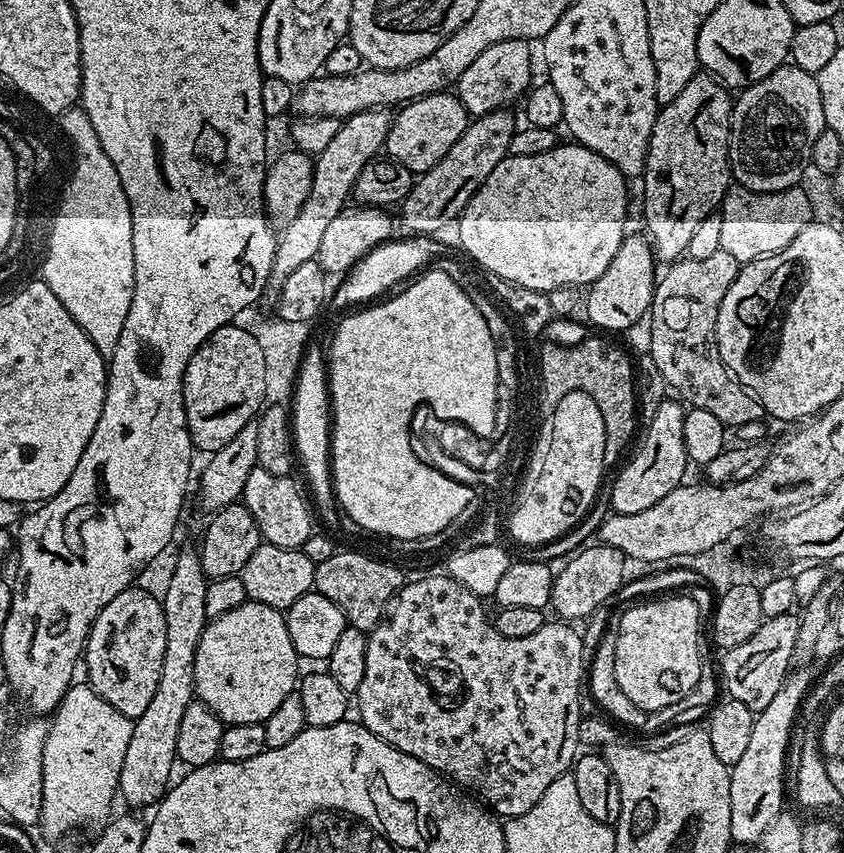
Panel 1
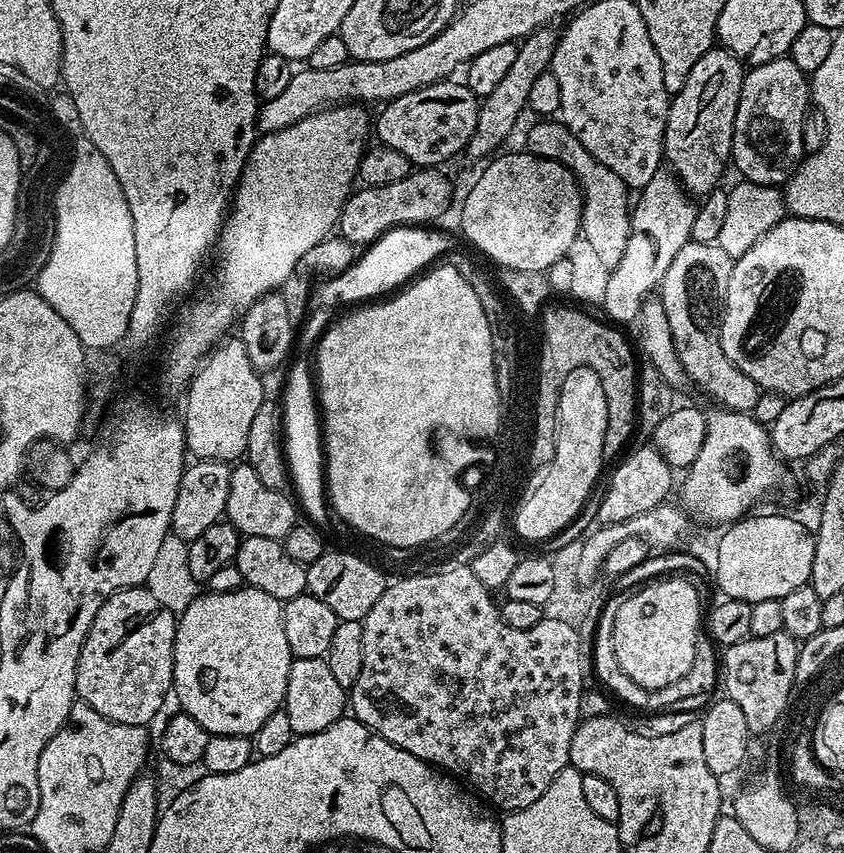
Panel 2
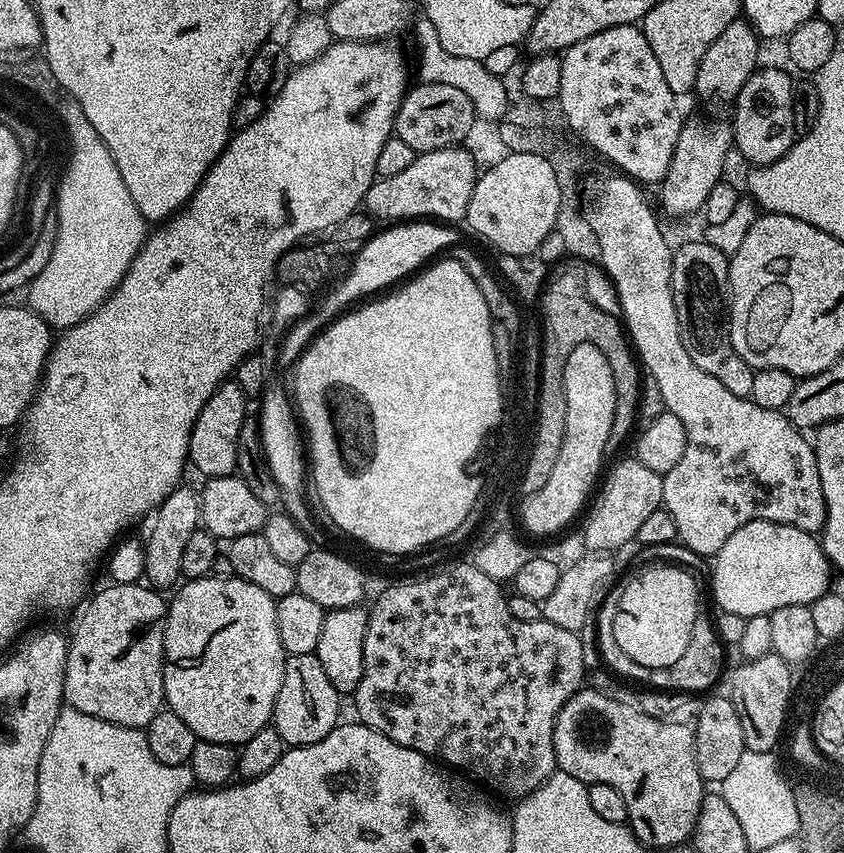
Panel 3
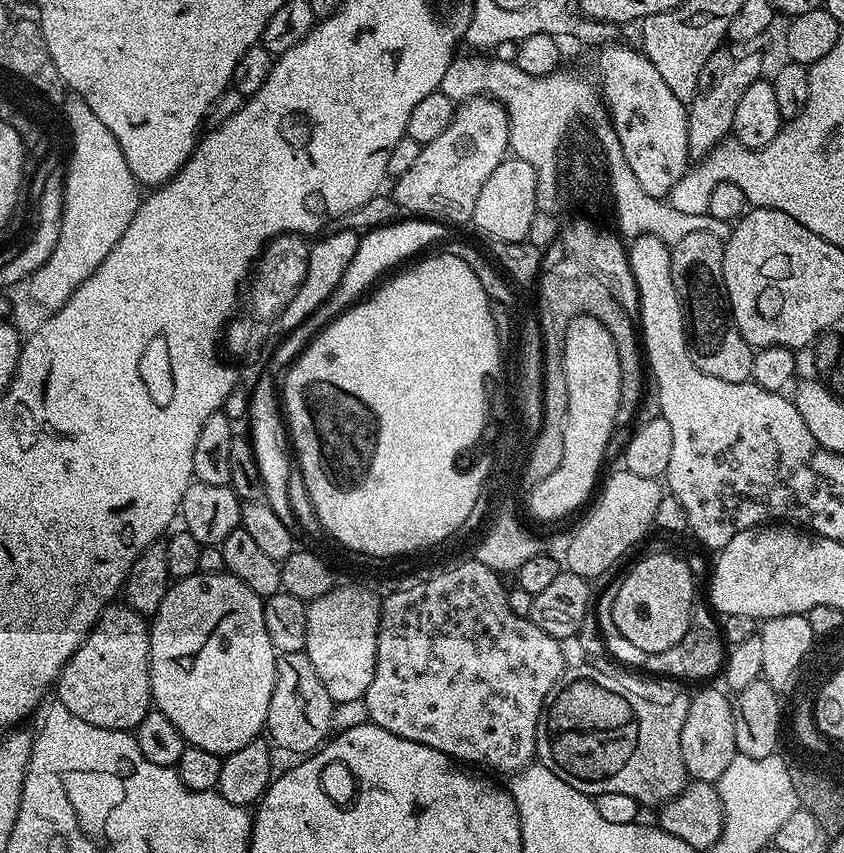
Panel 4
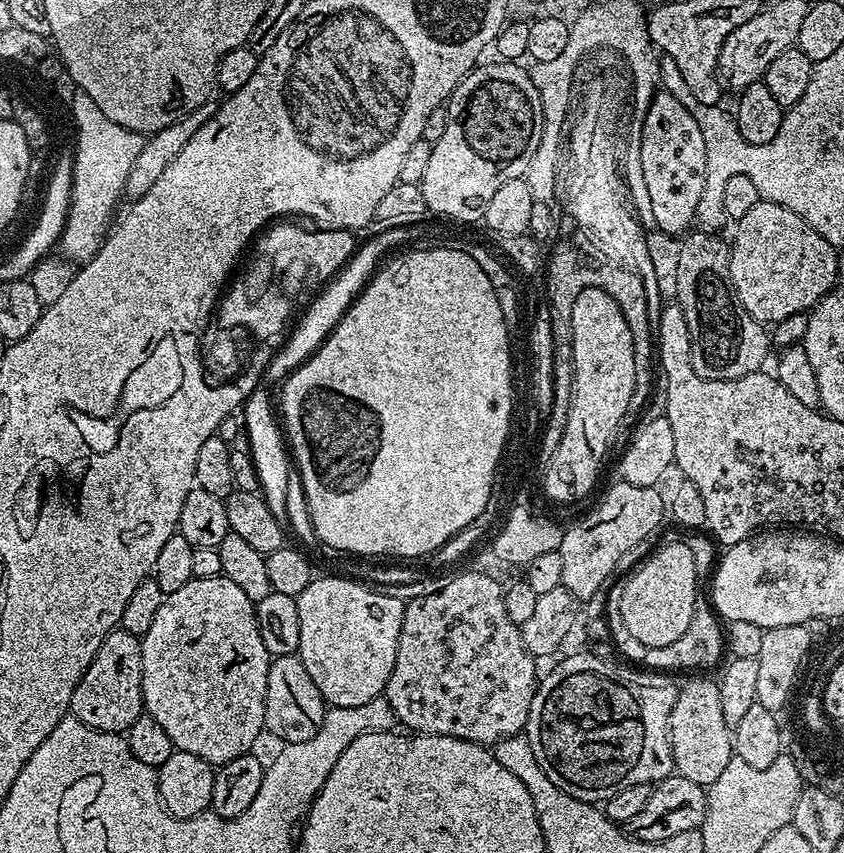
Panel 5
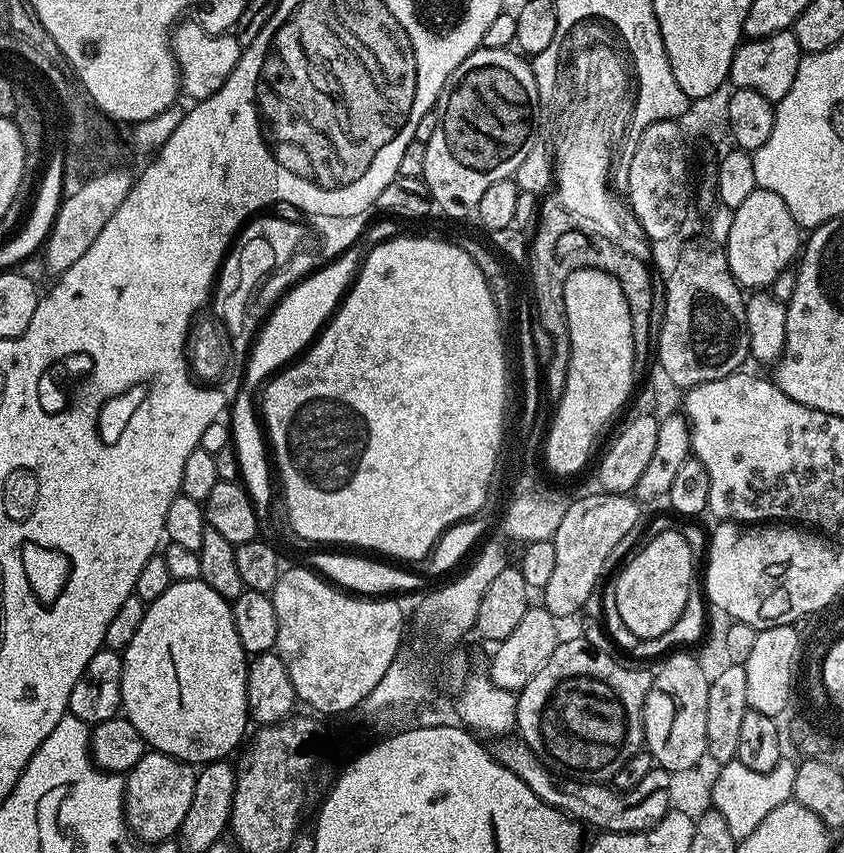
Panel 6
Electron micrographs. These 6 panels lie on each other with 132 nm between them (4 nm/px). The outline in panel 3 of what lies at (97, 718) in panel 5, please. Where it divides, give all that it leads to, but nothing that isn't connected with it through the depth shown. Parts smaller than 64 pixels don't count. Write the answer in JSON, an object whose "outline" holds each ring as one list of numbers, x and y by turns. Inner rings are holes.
{"outline":[[112,582,109,585,96,597,93,595,83,605,84,609,79,609,80,617,68,636,68,653,64,663,64,704,74,710,82,710,82,714,90,714,90,718,102,718,102,722,147,729,154,714,165,707,164,619,168,616,168,604,155,587,144,582]]}

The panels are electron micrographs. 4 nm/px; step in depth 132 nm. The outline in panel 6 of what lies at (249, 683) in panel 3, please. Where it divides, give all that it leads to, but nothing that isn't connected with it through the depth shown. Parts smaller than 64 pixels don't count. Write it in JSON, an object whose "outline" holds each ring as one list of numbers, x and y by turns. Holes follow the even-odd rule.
{"outline":[[178,580,173,582,162,594,162,598,151,601,144,609,142,626,138,626,134,638,122,649,122,694,120,695,120,706,123,715,132,723,134,730,143,738,145,745,149,749,161,752,167,756,185,764,193,766,203,766,212,763,213,760,222,760,231,757,231,752,236,747,241,747,240,739,244,736,244,731,250,725,248,715,248,703,246,702,246,678,248,677,249,653,245,652,242,642,238,638,238,630,234,630,234,614,232,605,218,590,210,590,204,580]]}

